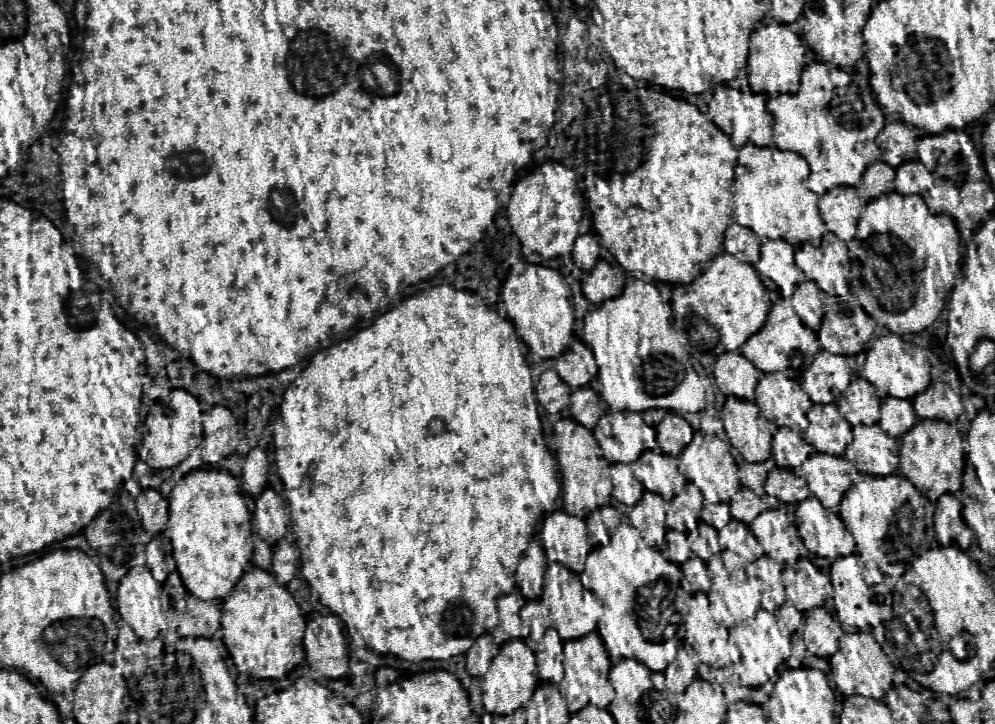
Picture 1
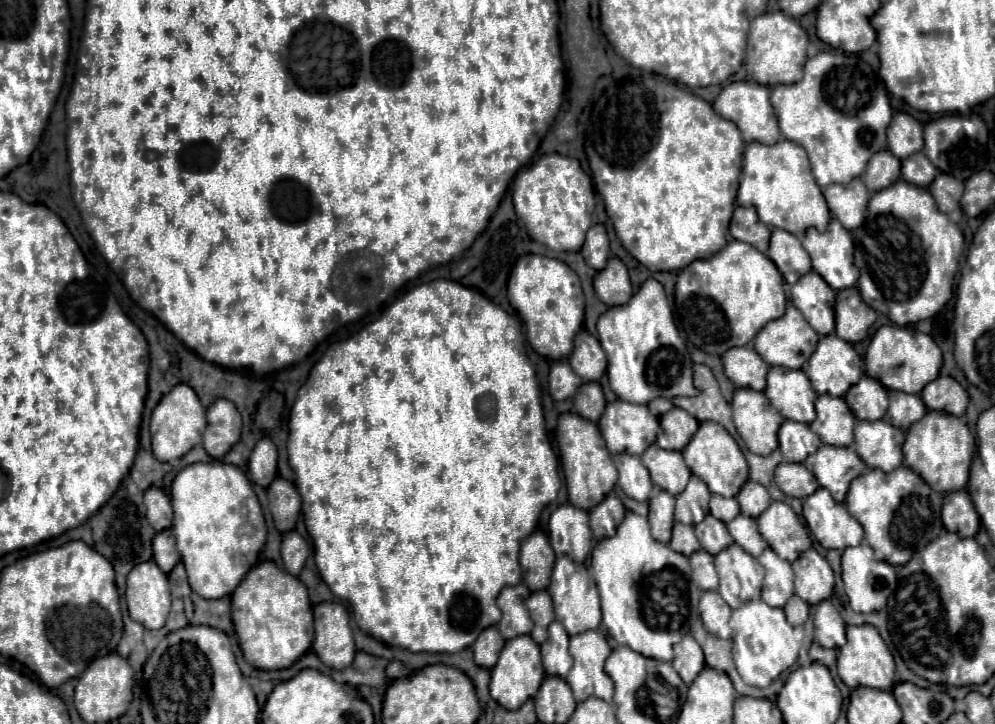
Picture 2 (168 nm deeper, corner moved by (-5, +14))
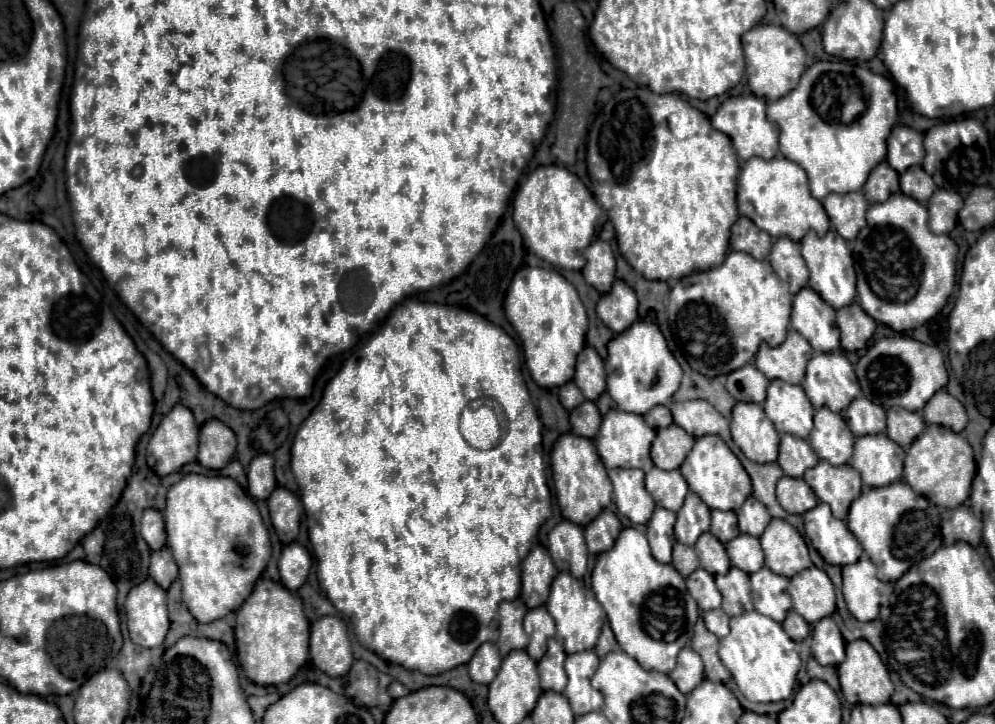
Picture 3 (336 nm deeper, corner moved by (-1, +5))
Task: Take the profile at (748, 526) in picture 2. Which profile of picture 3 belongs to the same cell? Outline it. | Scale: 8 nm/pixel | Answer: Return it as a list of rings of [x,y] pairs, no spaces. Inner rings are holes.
[[[742,534],[726,544],[732,566],[744,570],[746,574],[754,574],[764,566],[764,552],[760,550],[760,540],[756,536]]]

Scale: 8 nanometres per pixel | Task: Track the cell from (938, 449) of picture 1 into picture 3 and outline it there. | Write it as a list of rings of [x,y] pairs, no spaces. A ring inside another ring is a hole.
[[[928,426],[920,438],[910,446],[904,460],[904,478],[914,492],[926,496],[932,504],[944,508],[958,508],[970,496],[972,478],[976,474],[974,450],[962,434],[944,426]]]

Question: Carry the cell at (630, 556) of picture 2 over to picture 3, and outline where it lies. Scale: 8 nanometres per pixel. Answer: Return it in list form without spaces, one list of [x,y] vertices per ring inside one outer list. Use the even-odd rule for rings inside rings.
[[[624,528],[614,548],[598,556],[592,570],[592,590],[606,610],[620,648],[636,658],[644,670],[670,674],[676,666],[678,652],[692,640],[700,610],[696,602],[692,602],[678,570],[652,558],[644,532]]]

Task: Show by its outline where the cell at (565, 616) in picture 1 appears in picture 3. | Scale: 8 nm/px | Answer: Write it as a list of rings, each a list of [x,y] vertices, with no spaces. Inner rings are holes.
[[[560,572],[552,582],[546,608],[556,622],[556,640],[564,646],[566,654],[574,654],[580,650],[592,650],[596,646],[596,640],[602,632],[604,610],[600,602],[596,602],[596,596],[592,594],[592,590],[588,590],[580,580],[572,578],[572,574],[568,572]]]

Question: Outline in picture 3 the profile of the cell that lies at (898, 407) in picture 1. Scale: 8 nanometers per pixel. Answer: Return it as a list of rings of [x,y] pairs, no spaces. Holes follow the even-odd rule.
[[[894,406],[888,410],[888,438],[892,438],[896,444],[908,448],[926,428],[926,422],[920,412],[900,410],[900,406]]]

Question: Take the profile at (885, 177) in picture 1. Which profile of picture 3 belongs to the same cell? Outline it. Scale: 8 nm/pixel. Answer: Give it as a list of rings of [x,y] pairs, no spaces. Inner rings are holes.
[[[882,162],[868,176],[868,182],[864,184],[862,192],[864,192],[864,196],[870,202],[884,202],[888,196],[900,192],[900,184],[898,184],[896,170],[892,170],[888,166],[888,162]]]

